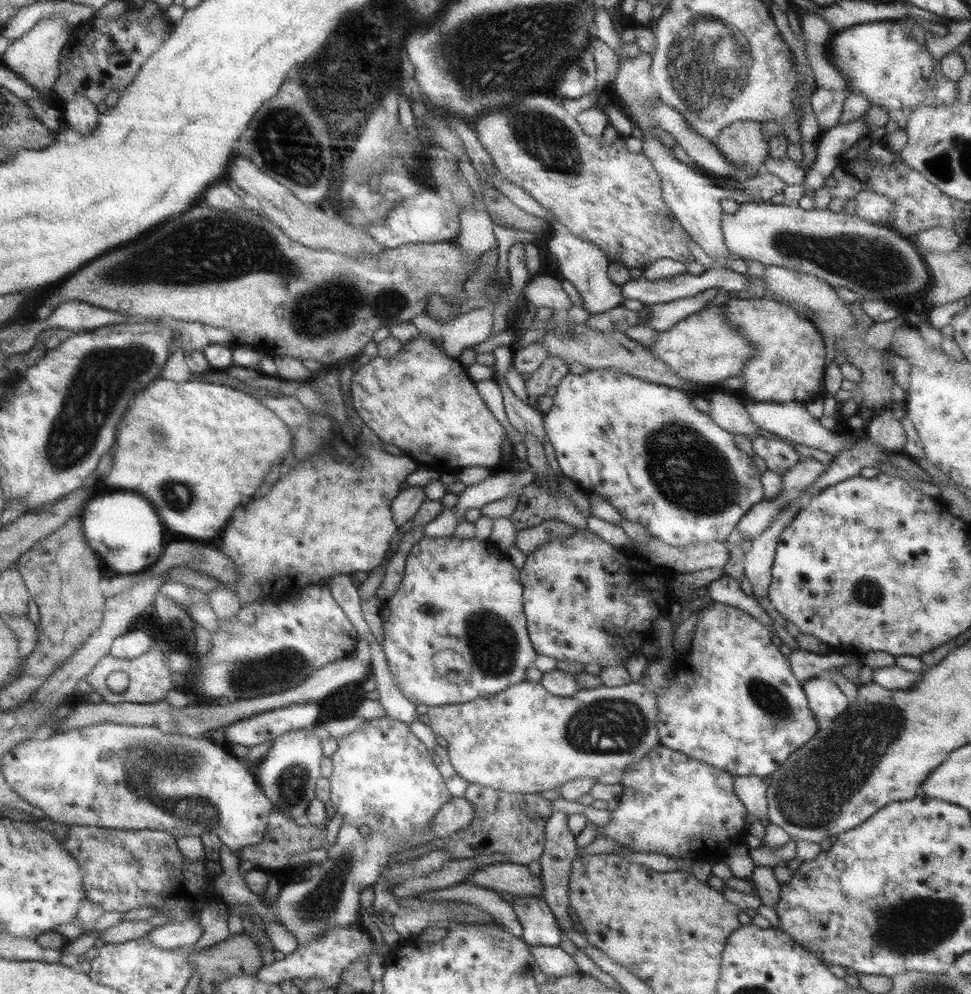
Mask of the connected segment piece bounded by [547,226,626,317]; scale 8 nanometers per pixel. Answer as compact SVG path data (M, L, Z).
M550 226L547 247L558 260L561 278L569 280L577 288L580 296L579 305L588 312L590 317L620 306L626 300L621 295L621 286L610 281L607 273L610 262L597 244L586 242L572 233L560 233Z

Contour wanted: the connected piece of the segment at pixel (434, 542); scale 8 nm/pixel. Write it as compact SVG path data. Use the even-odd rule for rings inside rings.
M423 537L411 549L398 590L383 601L384 654L391 673L404 696L429 707L462 704L490 698L505 688L527 679L527 670L539 655L532 644L524 614L520 569L490 540L452 537ZM454 650L462 658L462 680L442 680L436 668L436 654Z

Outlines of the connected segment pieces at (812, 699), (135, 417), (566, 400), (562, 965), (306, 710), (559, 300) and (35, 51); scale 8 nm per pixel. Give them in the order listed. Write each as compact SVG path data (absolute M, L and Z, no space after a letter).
M828 676L808 679L803 684L803 689L809 700L810 710L818 722L821 719L833 721L848 708L848 698Z
M155 378L144 390L134 394L133 400L132 406L128 407L126 415L118 423L115 442L117 447L114 453L113 469L102 482L108 482L114 488L126 488L126 490L140 492L142 496L146 496L156 506L156 510L158 510L158 514L160 514L160 518L162 518L166 528L170 528L172 532L180 532L180 534L190 536L189 540L199 540L207 544L215 543L216 539L222 534L223 529L232 519L232 512L238 508L238 505L242 504L244 498L248 500L248 498L256 497L254 494L257 494L258 488L264 484L268 472L272 472L278 464L282 464L286 454L292 450L293 432L291 428L288 428L287 424L284 424L274 412L270 412L264 404L260 404L253 395L226 385L196 381L178 383L172 380Z
M589 369L586 374L572 374L568 372L556 385L556 395L553 396L553 406L543 416L547 439L554 447L557 461L562 473L576 481L579 486L590 494L604 498L614 506L623 518L645 526L653 537L659 538L670 546L694 546L695 544L710 544L711 542L724 542L732 530L749 508L763 499L764 487L760 481L761 474L756 470L752 456L736 447L734 435L720 428L719 424L707 413L702 413L692 403L692 396L688 393L670 388L663 384L656 384L630 376L620 370Z
M534 946L529 950L536 965L546 975L554 974L554 976L560 977L573 975L579 971L574 958L560 947Z
M306 701L267 710L233 722L220 732L224 733L227 746L241 744L250 747L264 744L285 732L312 727L320 716L319 703Z
M536 274L523 288L523 295L531 308L552 308L566 312L573 305L557 277Z
M62 17L40 19L28 32L10 43L1 59L7 68L24 79L48 102L57 98L53 86L59 76L60 53L71 37L71 31L71 26Z

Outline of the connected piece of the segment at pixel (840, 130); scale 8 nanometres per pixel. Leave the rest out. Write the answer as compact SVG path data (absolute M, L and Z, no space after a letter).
M864 117L852 122L844 122L822 133L817 146L816 161L807 170L805 178L799 185L787 185L783 190L784 199L788 204L798 204L804 189L818 190L825 184L825 179L832 175L840 164L842 152L852 147L861 137L871 133Z

